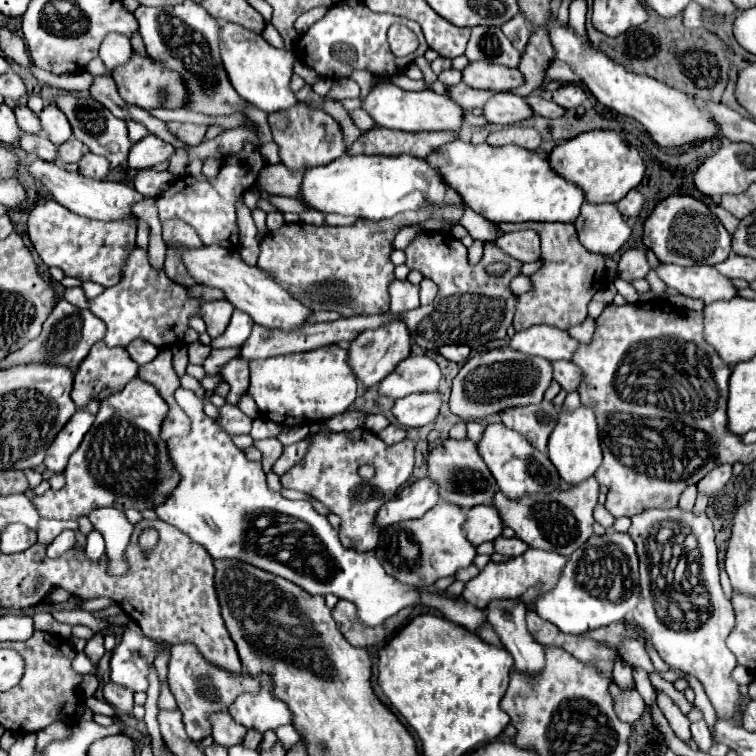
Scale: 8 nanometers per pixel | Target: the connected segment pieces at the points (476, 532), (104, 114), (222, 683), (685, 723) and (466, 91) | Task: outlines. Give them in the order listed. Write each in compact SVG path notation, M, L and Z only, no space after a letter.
M474 506L468 510L468 522L464 522L464 532L472 544L496 540L502 534L502 520L494 506Z
M70 94L70 96L58 96L56 104L66 114L74 136L80 142L84 142L90 152L104 156L112 164L112 168L116 168L122 162L126 162L126 156L128 156L128 150L130 150L132 142L128 138L128 128L126 128L124 120L116 118L108 108L104 108L102 104L98 104L92 98L78 98L78 96Z
M176 644L170 648L168 682L182 712L186 734L194 742L200 742L212 734L212 724L208 724L208 716L212 716L212 712L228 712L228 706L240 694L260 692L260 684L256 684L256 680L250 674L240 672L240 676L232 676L232 672L224 672L224 668L208 664L208 660L204 660L204 656L200 656L200 652L196 652L196 646L192 644Z
M656 690L656 696L658 696L658 708L664 712L672 730L676 732L678 738L682 738L686 742L690 738L690 720L680 712L680 708L664 692Z
M464 82L450 86L450 98L454 102L458 102L464 110L472 110L472 108L482 108L496 92L488 92L488 90L474 90L470 86L466 86Z

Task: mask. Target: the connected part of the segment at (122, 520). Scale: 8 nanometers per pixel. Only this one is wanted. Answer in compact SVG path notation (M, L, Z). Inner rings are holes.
M96 508L92 514L88 514L88 520L92 526L102 532L106 540L106 552L110 558L110 574L120 576L128 570L128 564L124 562L124 550L128 546L132 524L124 516L124 512L116 508Z

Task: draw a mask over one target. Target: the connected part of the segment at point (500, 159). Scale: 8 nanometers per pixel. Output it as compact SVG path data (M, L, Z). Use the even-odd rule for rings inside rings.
M452 140L452 144L444 144L444 148L438 148L430 156L426 156L428 164L436 164L440 168L440 176L444 176L444 182L460 194L464 200L464 206L482 214L490 222L528 222L528 220L538 220L538 222L574 222L576 216L580 214L580 206L584 204L584 192L558 176L546 158L542 158L536 152L530 152L526 148L508 144L494 148L490 144L468 144L462 140Z

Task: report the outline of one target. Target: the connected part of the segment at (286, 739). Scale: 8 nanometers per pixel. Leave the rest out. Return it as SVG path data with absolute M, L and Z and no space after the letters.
M280 726L278 730L276 730L276 736L278 736L278 740L290 750L298 740L300 740L300 736L298 736L298 732L292 728L292 726Z

